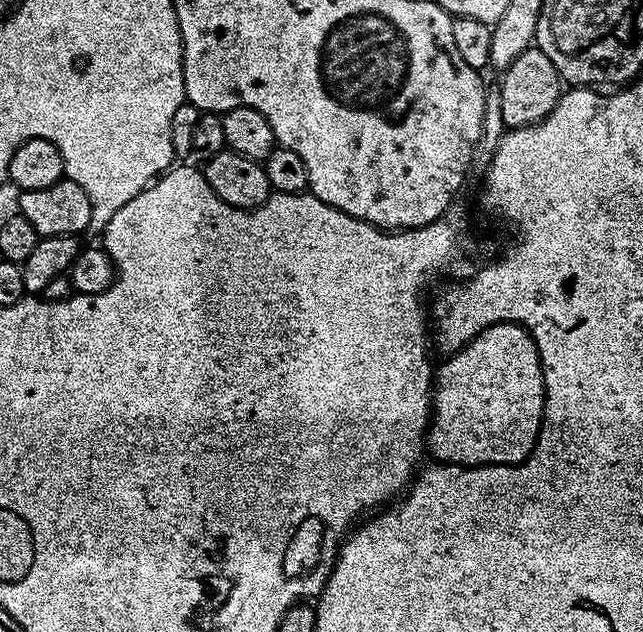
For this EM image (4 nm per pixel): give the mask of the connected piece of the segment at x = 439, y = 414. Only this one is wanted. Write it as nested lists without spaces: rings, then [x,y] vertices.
[[[496,323],[436,370],[426,450],[437,463],[515,466],[527,460],[543,424],[544,368],[537,344],[520,324]]]

